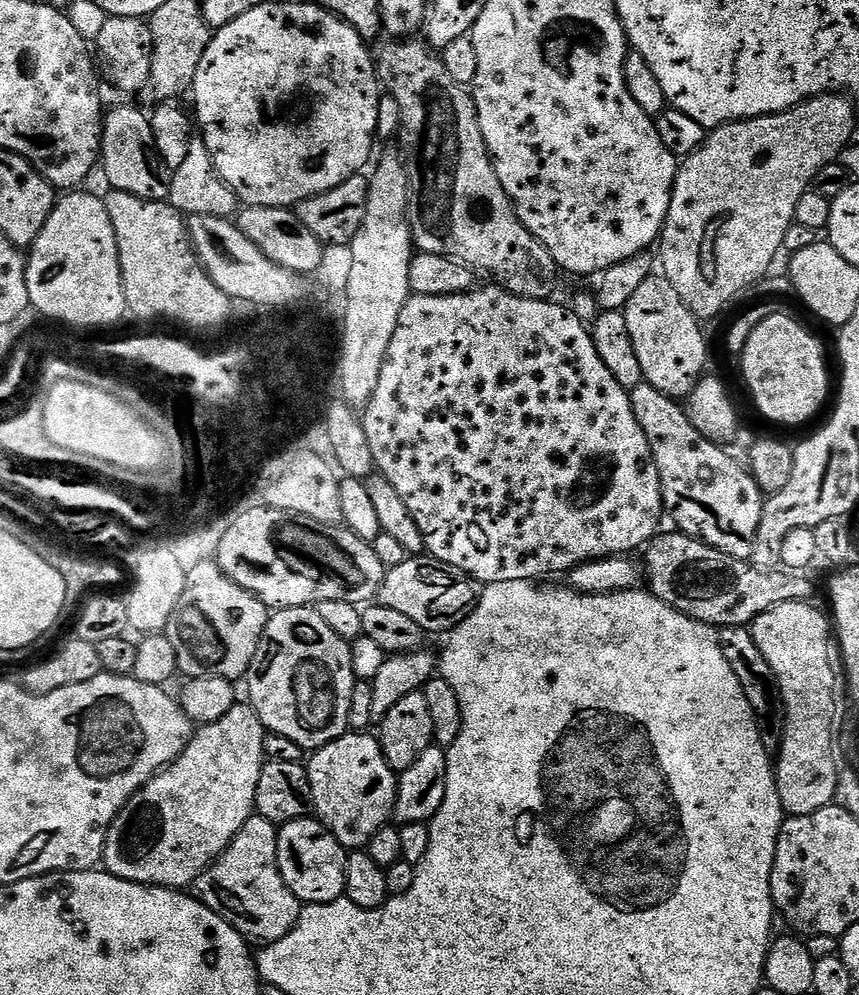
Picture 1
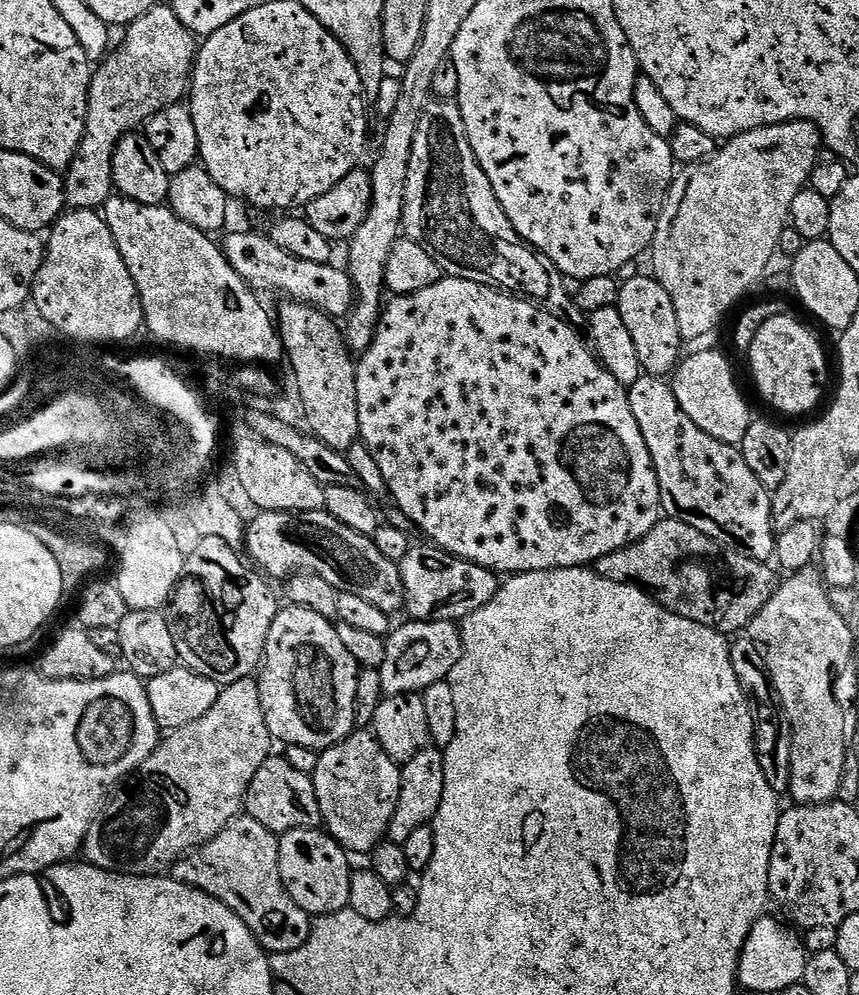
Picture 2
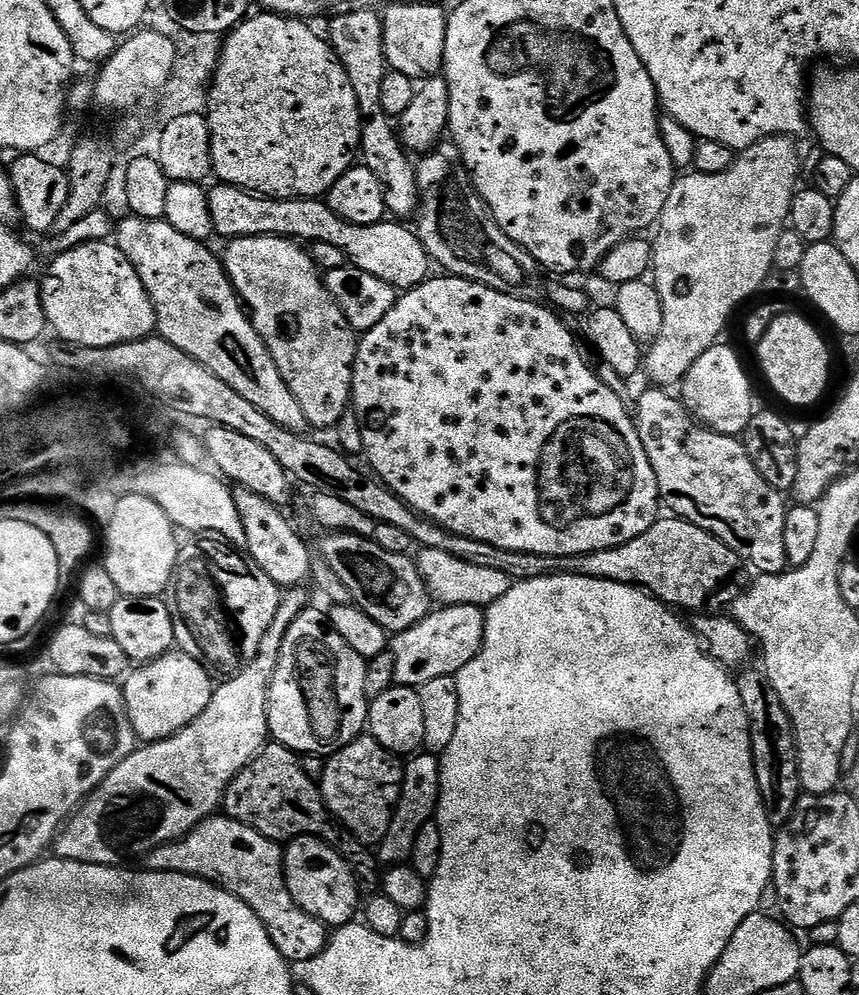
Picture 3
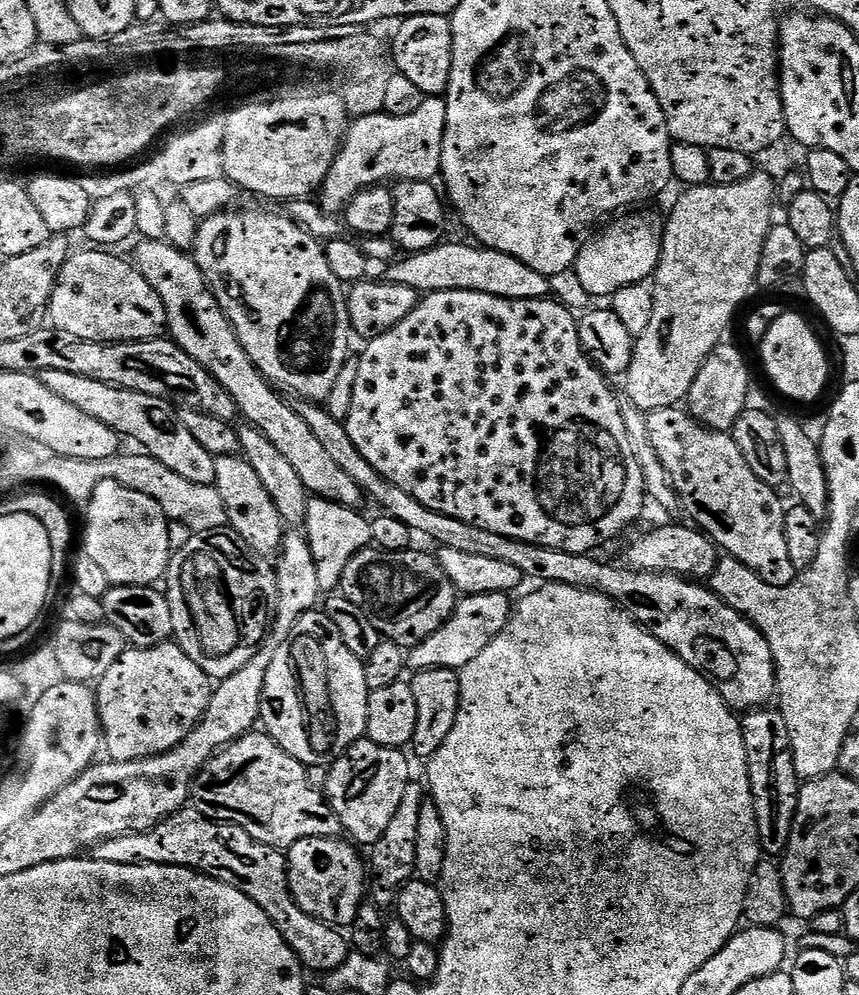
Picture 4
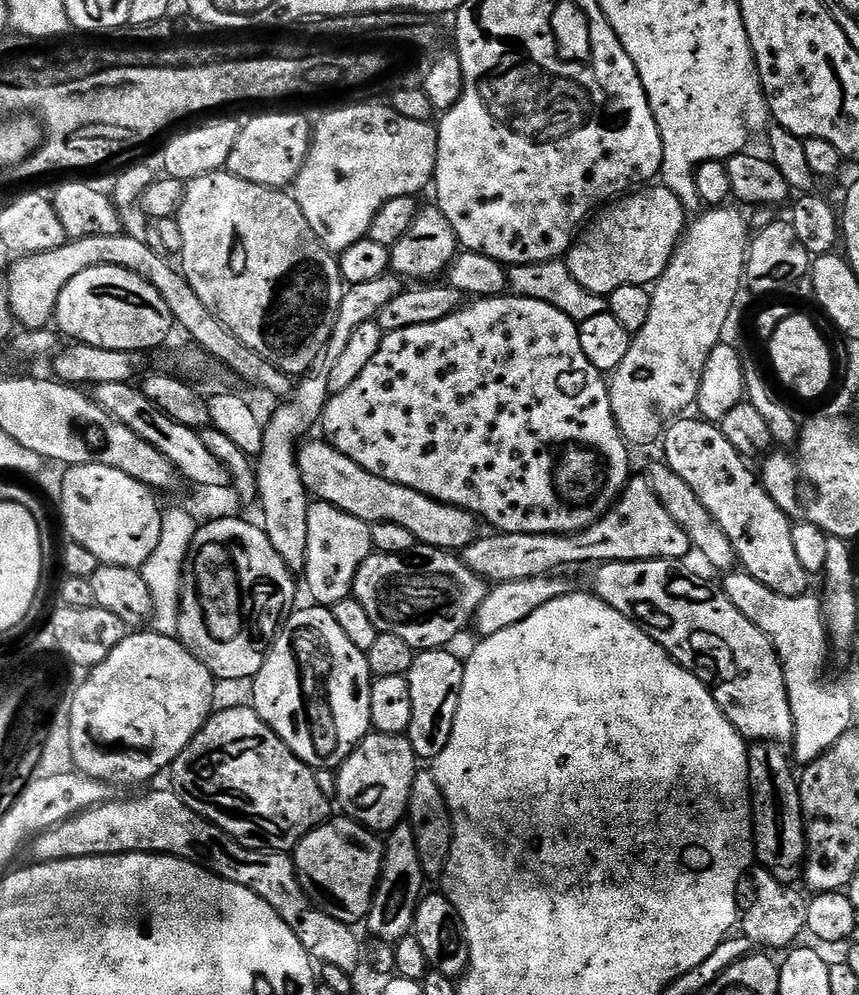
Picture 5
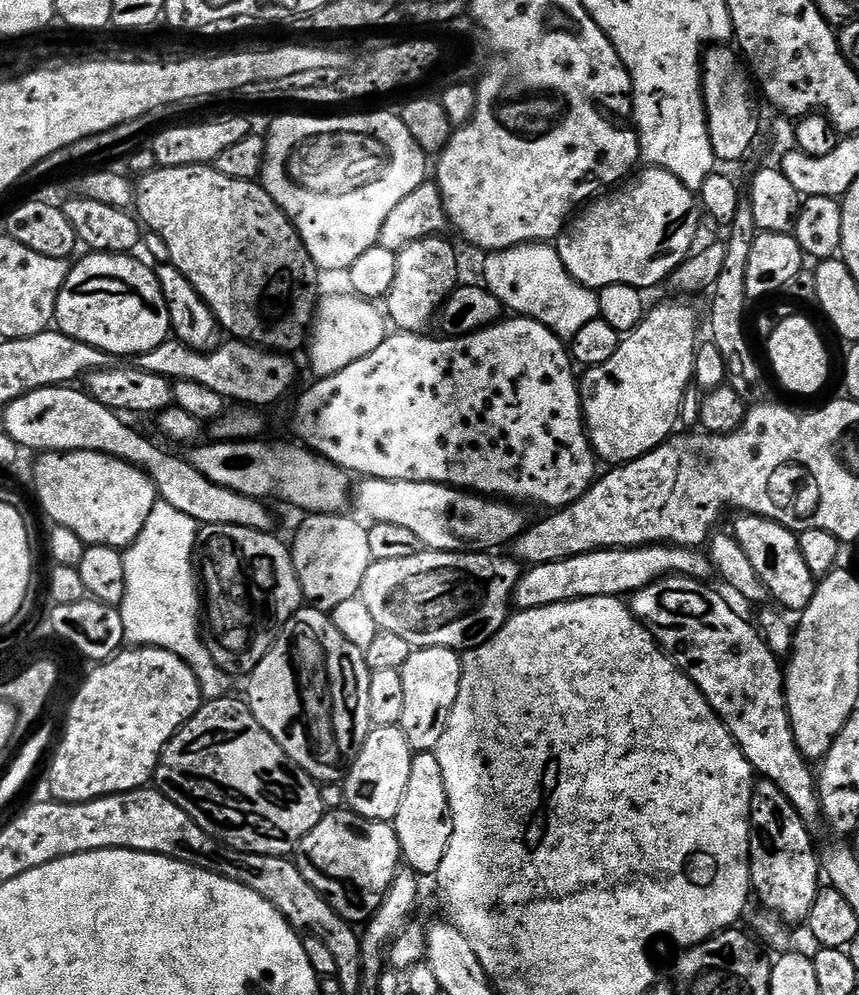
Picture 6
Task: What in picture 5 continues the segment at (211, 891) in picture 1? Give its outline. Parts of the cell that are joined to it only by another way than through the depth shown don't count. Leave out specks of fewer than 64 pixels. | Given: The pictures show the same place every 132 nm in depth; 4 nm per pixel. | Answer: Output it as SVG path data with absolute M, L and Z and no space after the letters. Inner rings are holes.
M170 790L148 792L137 800L109 799L107 804L88 808L66 822L54 826L31 841L31 863L49 864L59 860L91 856L121 856L131 852L155 856L177 856L193 862L206 861L207 867L224 880L246 886L266 902L294 930L298 942L320 964L338 966L338 970L355 973L360 965L362 940L355 936L353 925L343 924L316 907L296 877L296 861L287 852L259 852L232 840L218 826L194 814L182 798Z

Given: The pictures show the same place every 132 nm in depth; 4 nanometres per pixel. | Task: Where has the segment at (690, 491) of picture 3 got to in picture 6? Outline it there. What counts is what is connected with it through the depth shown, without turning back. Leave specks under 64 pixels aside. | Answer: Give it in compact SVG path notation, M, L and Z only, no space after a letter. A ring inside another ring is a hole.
M740 514L735 518L737 520L730 527L730 534L750 557L750 563L753 564L758 578L762 578L769 597L773 601L777 600L775 603L781 609L789 608L793 614L803 612L806 606L810 606L810 598L814 598L818 580L810 574L805 560L802 559L799 535L778 522L767 520L765 516Z

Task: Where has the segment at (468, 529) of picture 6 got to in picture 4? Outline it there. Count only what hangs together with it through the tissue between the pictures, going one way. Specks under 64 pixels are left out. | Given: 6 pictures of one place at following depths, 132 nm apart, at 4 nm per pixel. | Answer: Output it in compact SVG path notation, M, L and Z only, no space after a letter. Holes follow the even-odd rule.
M144 238L140 241L141 244L136 248L134 267L146 278L146 282L150 282L158 298L162 298L166 328L171 339L226 389L230 398L234 398L237 413L241 417L245 416L248 419L245 421L264 434L294 466L295 473L309 493L322 500L333 500L348 508L356 508L359 500L362 500L360 487L354 478L350 478L350 474L346 474L346 470L342 470L342 466L338 466L338 462L334 462L334 458L330 458L330 454L326 454L322 442L314 438L314 430L306 426L295 407L291 403L288 405L279 396L281 393L254 366L254 362L250 362L250 354L246 354L242 342L236 337L224 307L204 281L202 270L195 259L179 252L165 239Z

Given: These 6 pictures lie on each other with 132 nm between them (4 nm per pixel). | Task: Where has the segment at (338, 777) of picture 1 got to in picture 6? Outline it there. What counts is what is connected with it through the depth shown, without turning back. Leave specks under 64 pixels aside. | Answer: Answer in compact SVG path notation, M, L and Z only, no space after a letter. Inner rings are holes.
M399 724L373 727L342 781L347 807L368 820L395 821L398 806L406 795L413 755L410 742L406 742L406 734L402 734Z

